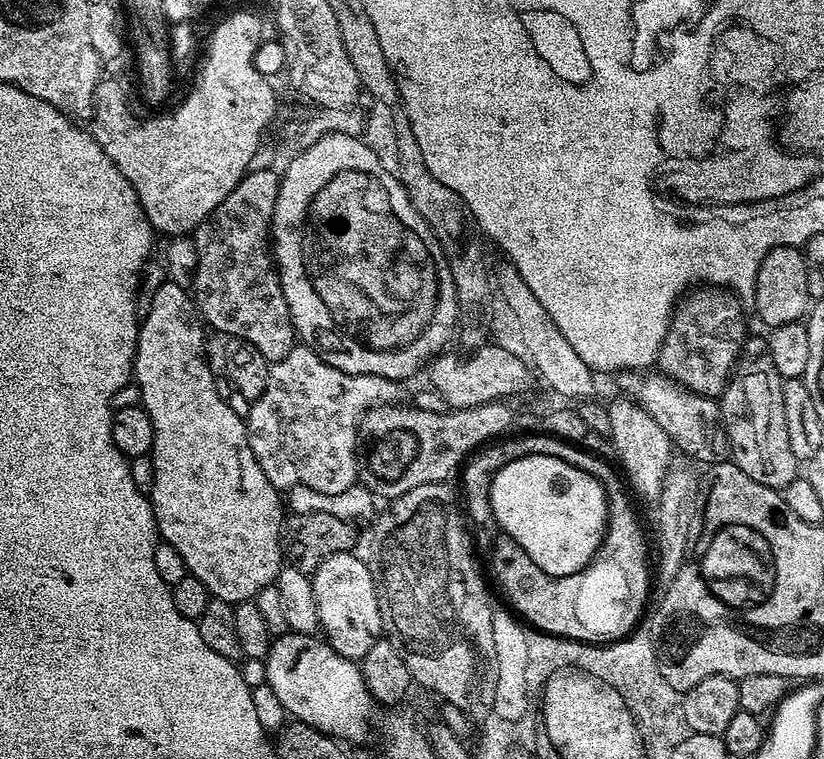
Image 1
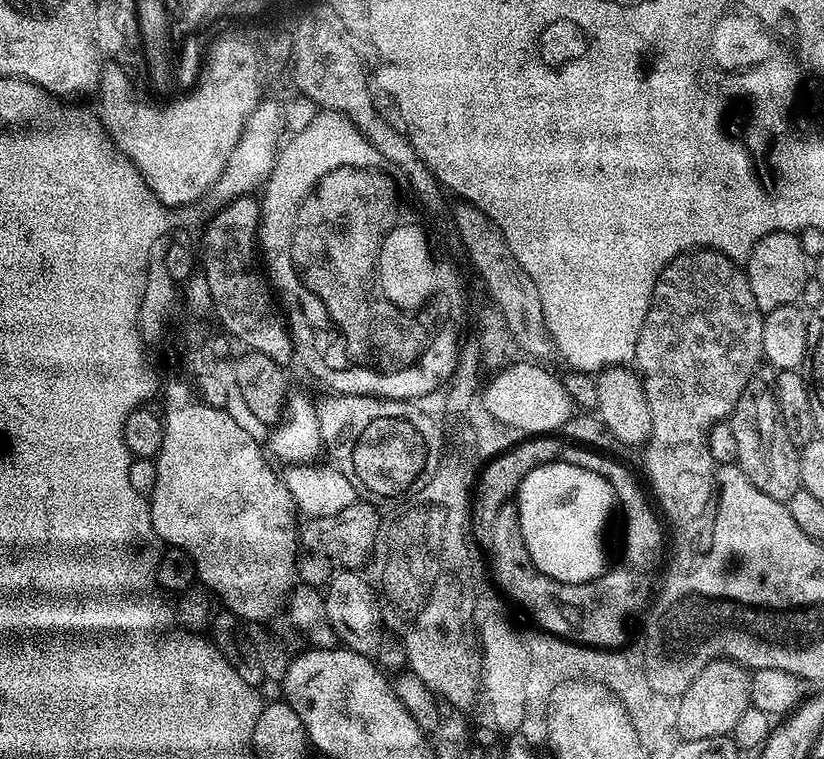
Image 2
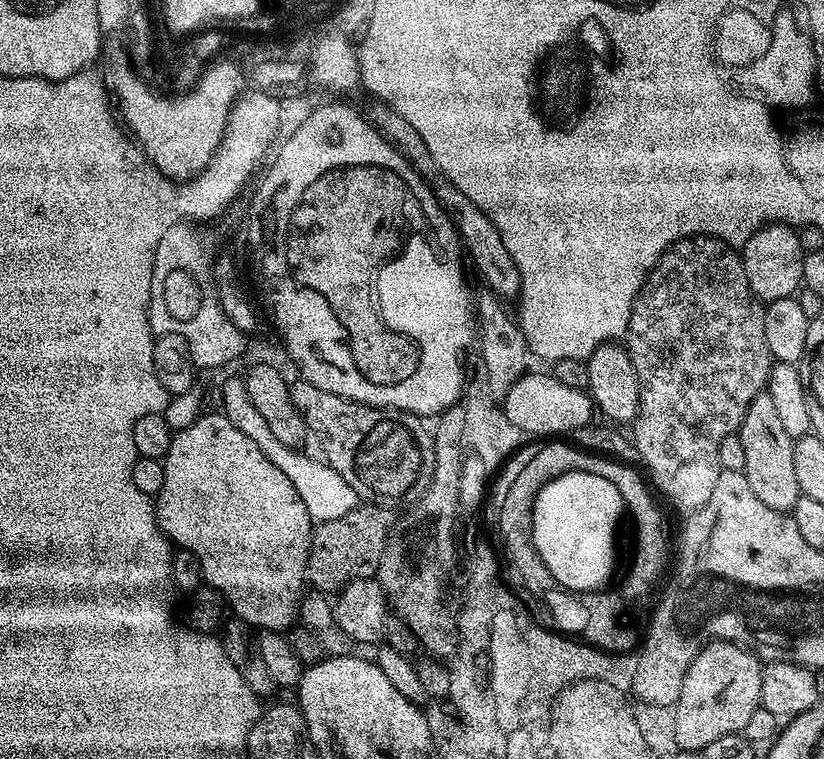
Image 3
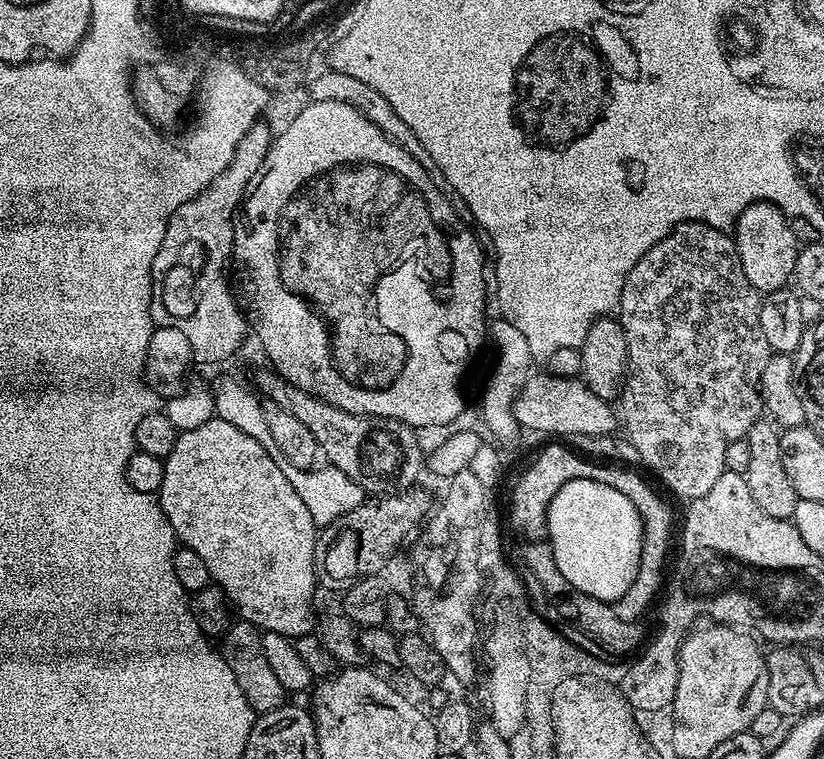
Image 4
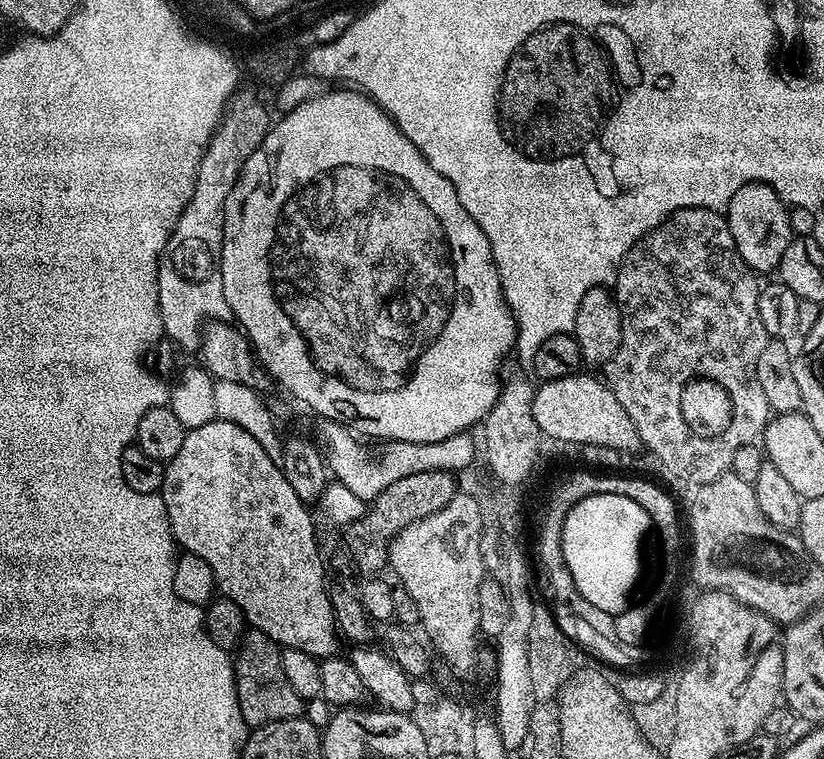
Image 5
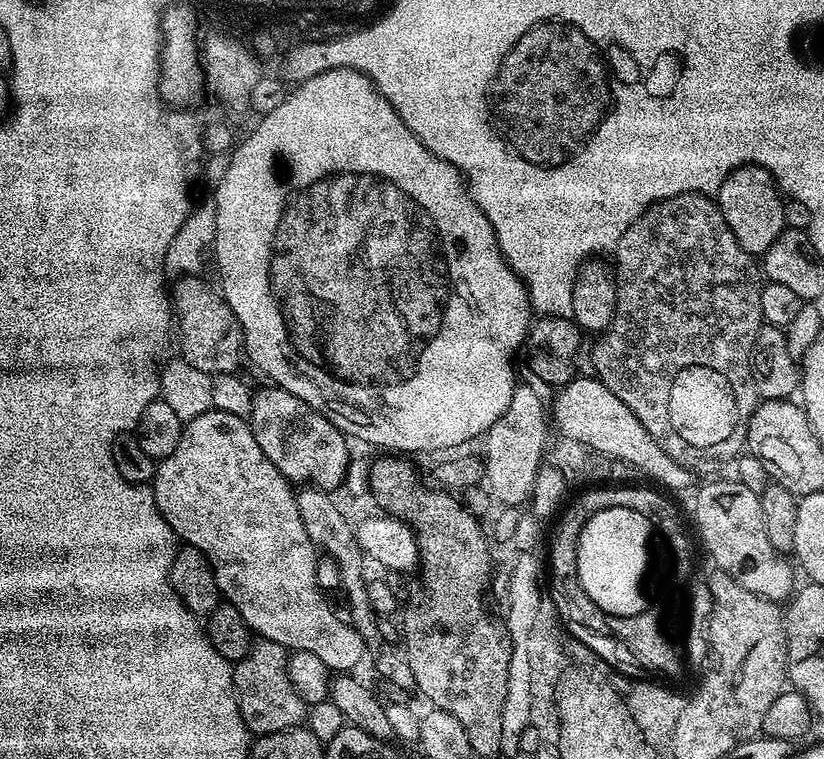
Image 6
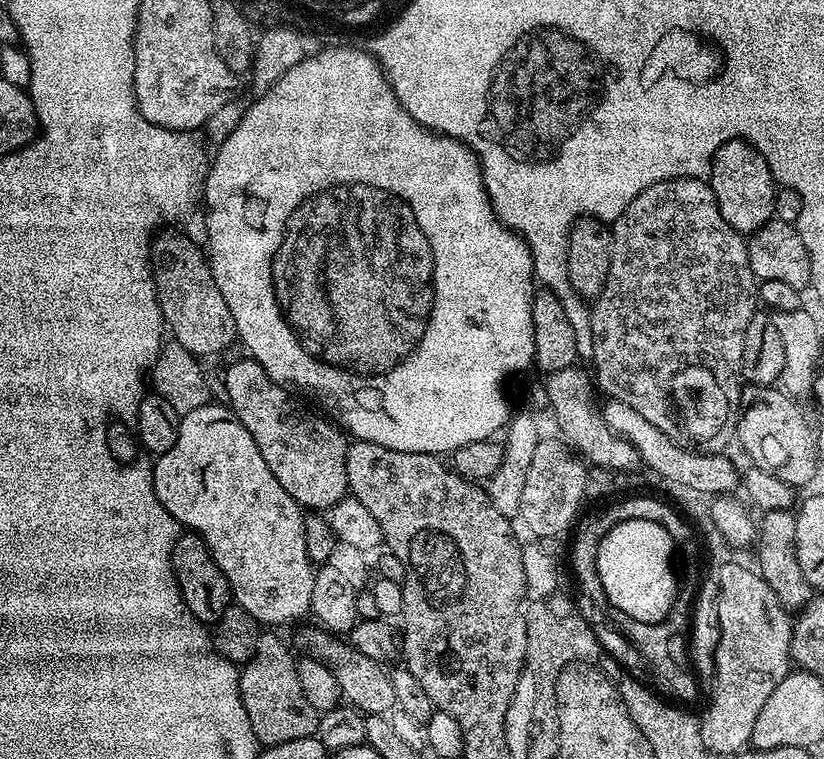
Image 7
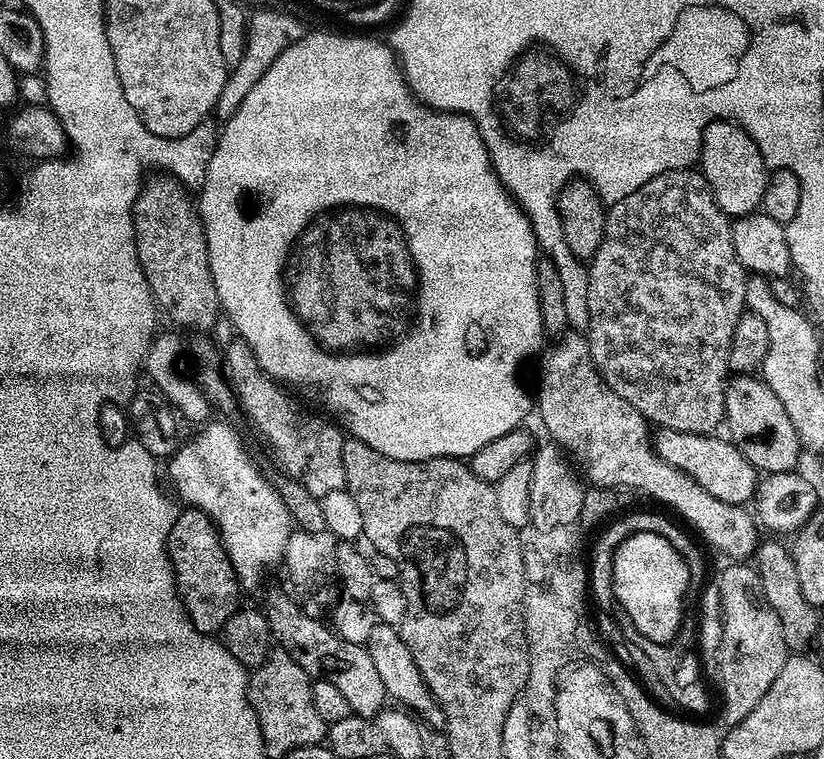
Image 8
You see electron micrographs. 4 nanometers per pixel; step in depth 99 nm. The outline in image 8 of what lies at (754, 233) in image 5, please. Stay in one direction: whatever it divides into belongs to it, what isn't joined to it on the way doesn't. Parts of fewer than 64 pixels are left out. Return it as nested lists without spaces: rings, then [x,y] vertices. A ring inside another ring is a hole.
[[[711,120],[702,134],[700,147],[699,171],[703,172],[706,182],[712,188],[712,197],[729,218],[750,215],[763,205],[768,177],[769,165],[758,150],[754,138],[730,120]]]

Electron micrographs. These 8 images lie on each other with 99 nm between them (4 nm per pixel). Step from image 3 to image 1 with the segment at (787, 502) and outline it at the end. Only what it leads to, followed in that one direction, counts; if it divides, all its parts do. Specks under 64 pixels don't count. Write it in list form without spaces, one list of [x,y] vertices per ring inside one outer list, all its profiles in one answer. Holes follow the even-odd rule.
[[[745,339],[740,358],[732,369],[728,385],[718,397],[718,416],[728,437],[731,463],[736,464],[754,482],[782,490],[798,475],[798,461],[790,450],[790,434],[786,434],[786,406],[782,406],[784,380],[774,370],[768,353],[767,339]]]

